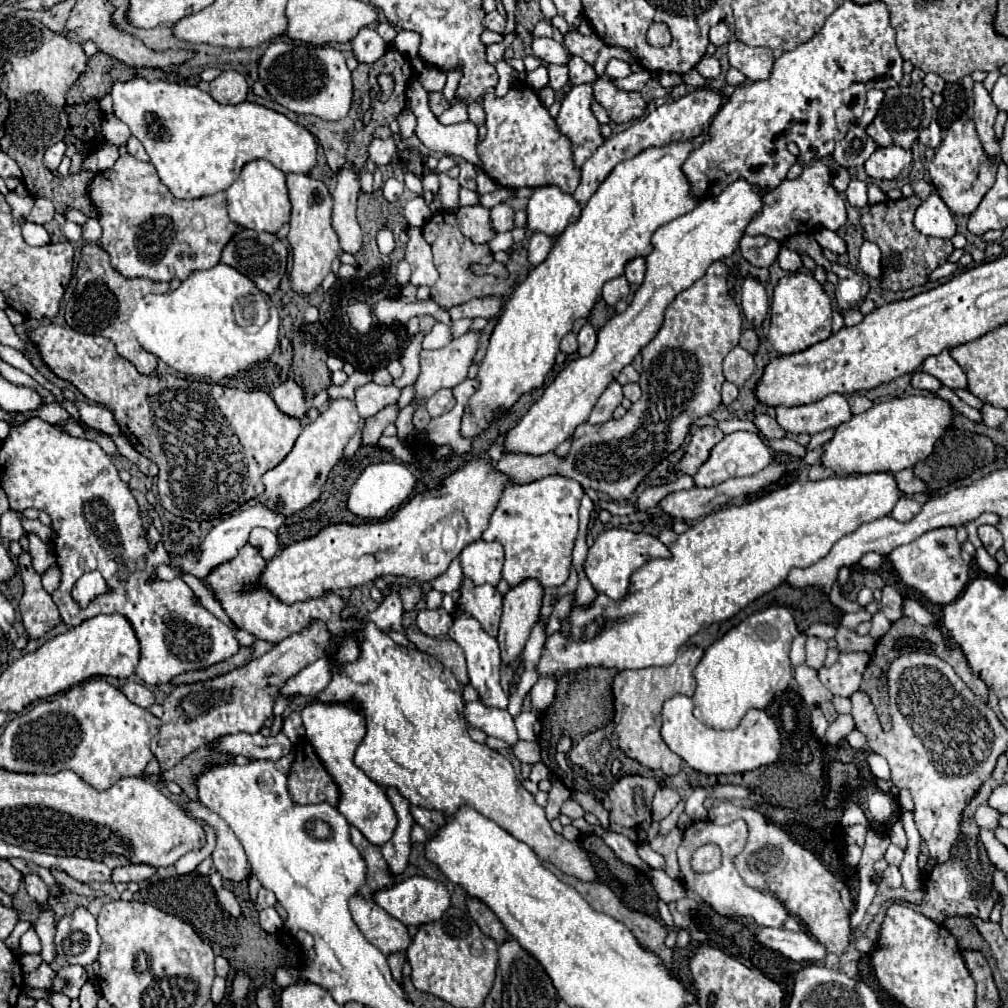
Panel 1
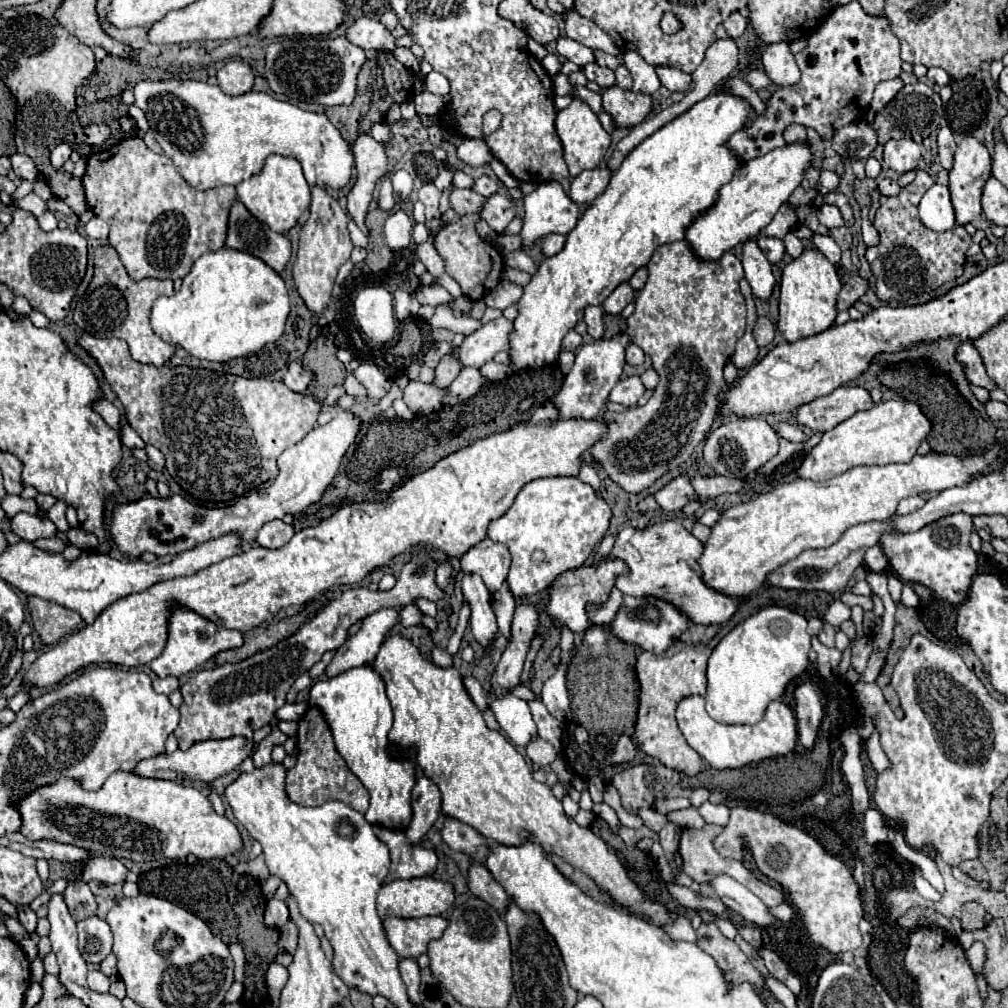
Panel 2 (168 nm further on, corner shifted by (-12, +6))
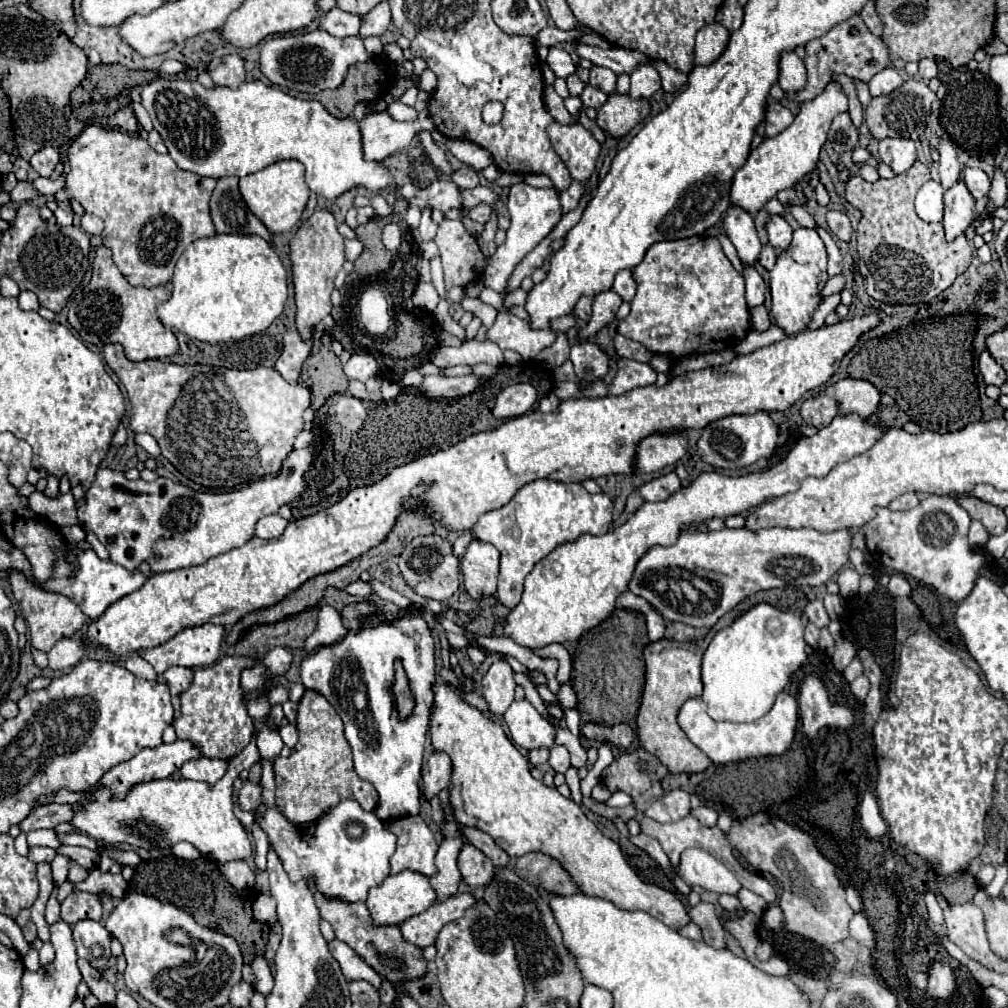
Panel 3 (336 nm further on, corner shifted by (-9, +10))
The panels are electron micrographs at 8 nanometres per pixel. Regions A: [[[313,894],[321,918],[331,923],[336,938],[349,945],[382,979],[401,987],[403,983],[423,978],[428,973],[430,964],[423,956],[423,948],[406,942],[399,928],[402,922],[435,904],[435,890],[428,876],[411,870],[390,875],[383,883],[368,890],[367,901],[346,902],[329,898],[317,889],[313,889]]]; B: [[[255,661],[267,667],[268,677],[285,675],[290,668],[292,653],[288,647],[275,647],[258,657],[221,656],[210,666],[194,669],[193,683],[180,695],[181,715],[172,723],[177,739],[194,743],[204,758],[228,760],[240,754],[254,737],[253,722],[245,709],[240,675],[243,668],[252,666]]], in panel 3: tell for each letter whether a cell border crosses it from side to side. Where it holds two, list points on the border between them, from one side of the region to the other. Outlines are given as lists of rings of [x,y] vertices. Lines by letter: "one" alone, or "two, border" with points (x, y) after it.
A: two, border (364, 901), (373, 925), (398, 925)
B: one

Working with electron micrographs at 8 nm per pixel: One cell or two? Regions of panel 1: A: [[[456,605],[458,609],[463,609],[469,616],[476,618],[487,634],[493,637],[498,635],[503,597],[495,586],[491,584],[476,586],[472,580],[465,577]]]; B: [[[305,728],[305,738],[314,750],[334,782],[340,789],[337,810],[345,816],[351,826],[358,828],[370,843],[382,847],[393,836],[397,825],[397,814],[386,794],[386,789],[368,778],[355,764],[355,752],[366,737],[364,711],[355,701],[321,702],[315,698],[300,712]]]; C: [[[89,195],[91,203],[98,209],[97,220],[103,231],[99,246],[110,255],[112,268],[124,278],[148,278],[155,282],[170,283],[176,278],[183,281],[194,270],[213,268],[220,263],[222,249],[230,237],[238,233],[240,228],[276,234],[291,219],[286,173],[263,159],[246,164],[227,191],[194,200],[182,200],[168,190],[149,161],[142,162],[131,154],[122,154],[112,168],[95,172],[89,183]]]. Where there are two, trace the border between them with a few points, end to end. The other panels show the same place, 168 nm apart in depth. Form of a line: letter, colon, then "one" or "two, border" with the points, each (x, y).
A: one
B: one
C: two, border (227, 191), (227, 214), (239, 228)

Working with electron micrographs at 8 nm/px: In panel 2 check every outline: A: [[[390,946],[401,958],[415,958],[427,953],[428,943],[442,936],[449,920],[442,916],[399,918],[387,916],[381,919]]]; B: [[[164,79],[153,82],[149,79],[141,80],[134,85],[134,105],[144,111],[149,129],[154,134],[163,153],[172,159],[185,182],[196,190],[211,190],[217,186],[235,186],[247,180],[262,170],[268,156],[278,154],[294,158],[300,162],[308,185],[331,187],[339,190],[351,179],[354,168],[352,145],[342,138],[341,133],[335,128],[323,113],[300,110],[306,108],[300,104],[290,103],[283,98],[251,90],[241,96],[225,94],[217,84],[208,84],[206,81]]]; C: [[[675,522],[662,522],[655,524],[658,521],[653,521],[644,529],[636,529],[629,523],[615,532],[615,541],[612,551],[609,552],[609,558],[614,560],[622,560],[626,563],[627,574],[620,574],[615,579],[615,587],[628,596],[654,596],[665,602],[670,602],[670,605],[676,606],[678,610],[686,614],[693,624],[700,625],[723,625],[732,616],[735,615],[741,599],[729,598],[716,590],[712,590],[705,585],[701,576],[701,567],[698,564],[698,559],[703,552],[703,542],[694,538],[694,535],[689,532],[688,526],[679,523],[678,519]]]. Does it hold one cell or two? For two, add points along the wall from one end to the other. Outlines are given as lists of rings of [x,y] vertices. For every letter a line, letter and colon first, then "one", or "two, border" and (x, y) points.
A: one
B: one
C: one

